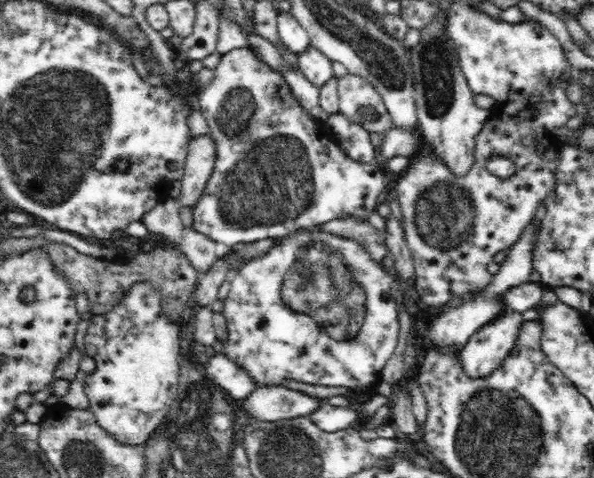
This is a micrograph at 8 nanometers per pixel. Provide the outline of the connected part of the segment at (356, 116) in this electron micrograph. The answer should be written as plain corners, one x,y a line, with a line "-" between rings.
344,75
338,79
339,112
378,138
394,127
382,97
362,76

